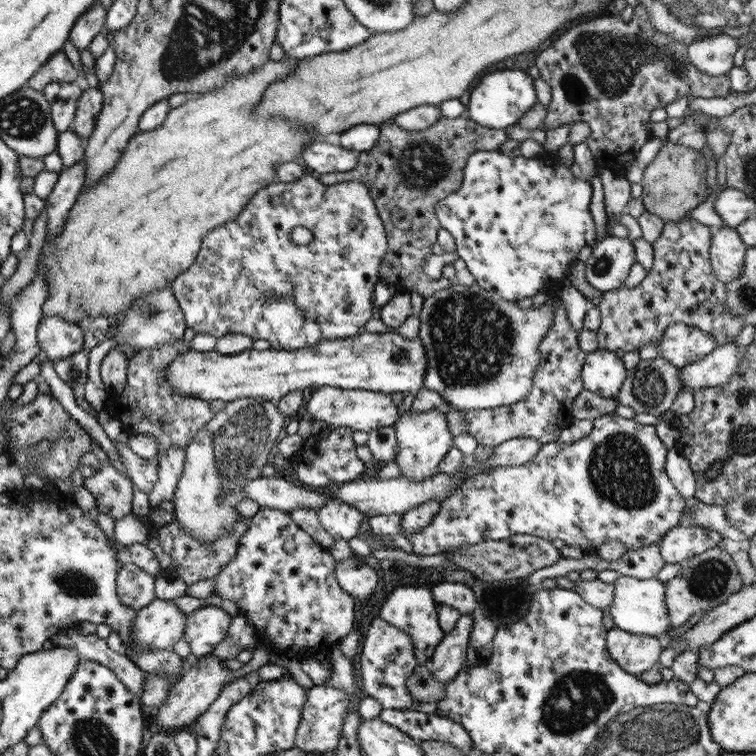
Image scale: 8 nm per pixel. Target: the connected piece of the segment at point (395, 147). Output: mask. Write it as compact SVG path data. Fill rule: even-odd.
M467 116L460 118L442 117L436 124L429 126L421 131L408 131L398 123L383 123L379 126L380 134L377 143L370 149L359 153L359 162L356 166L338 174L329 177L329 183L344 182L344 180L364 182L371 197L375 201L380 219L385 226L387 235L387 252L381 261L379 276L388 280L392 285L398 287L398 292L418 292L426 298L438 293L440 290L450 288L453 283L446 277L440 277L438 280L432 280L424 273L424 262L432 254L431 246L438 241L438 232L441 228L436 219L436 203L448 197L452 192L460 188L463 181L463 170L466 166L468 157L478 151L498 151L502 144L508 140L506 129L494 129L482 126Z

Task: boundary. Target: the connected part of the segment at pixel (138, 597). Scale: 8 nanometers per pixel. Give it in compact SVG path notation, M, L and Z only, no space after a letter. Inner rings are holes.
M131 562L120 568L119 596L125 605L137 612L148 606L154 599L155 577Z

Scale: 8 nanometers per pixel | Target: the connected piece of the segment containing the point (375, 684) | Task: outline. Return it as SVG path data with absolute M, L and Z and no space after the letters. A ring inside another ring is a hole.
M377 617L372 620L366 632L360 658L362 688L366 690L366 694L370 698L377 700L382 705L382 709L404 710L404 707L409 708L413 702L417 702L406 688L408 677L419 666L414 644L408 634L400 632L392 624Z

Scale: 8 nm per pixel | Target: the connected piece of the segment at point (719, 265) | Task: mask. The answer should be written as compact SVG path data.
M730 226L712 230L709 264L712 273L724 284L740 277L748 248Z

